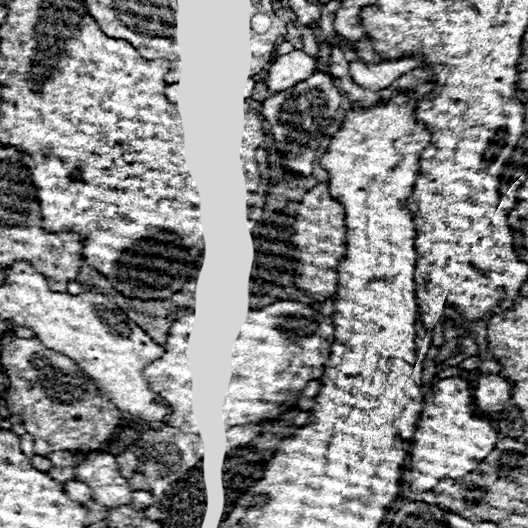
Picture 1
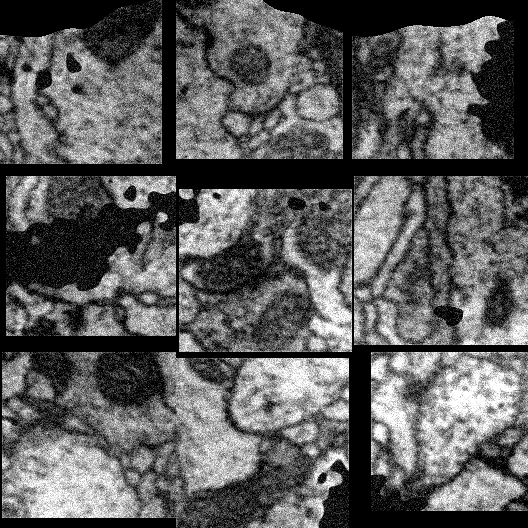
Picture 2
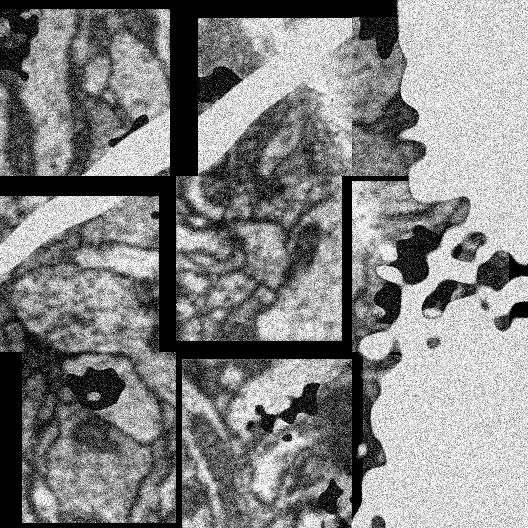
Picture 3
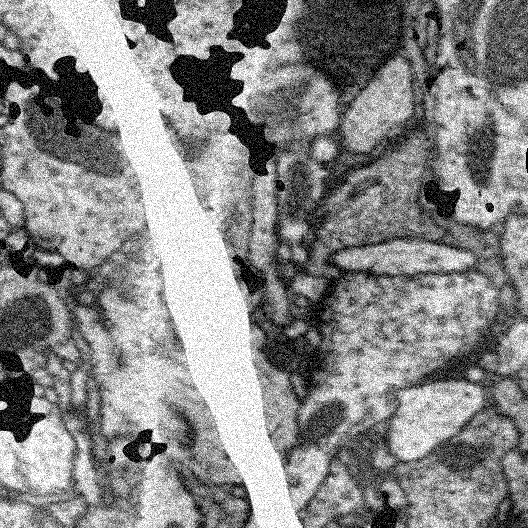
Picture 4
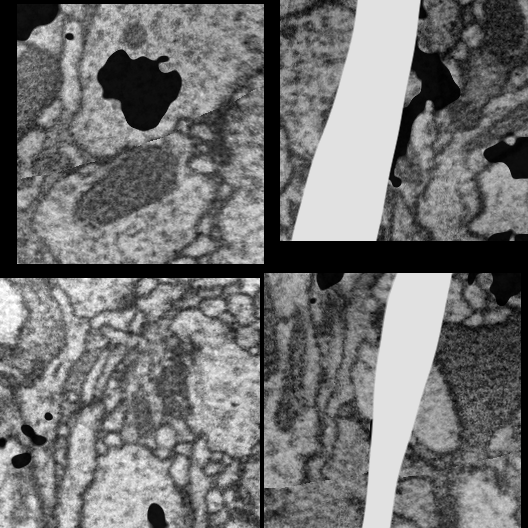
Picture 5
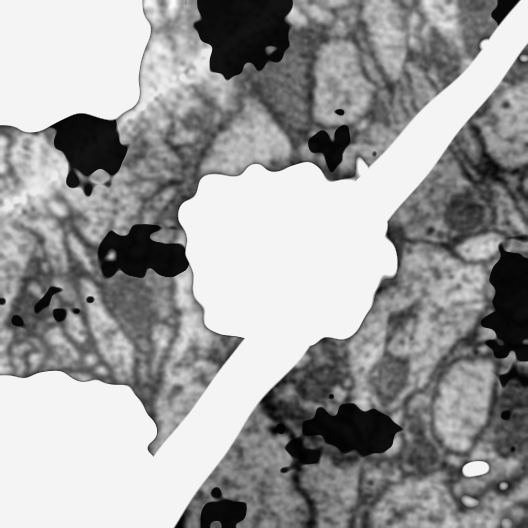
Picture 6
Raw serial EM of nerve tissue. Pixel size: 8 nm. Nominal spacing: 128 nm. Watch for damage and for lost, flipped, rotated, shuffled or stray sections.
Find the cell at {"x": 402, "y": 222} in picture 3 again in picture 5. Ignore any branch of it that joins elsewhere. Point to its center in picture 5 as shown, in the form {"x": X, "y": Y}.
{"x": 203, "y": 245}

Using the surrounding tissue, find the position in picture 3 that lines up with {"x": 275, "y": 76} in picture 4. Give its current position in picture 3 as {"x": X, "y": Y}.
{"x": 259, "y": 50}

